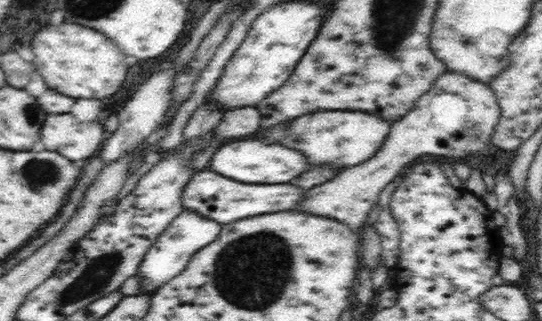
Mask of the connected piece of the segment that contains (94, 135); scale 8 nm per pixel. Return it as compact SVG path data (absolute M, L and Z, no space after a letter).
M71 113L47 115L47 121L41 129L41 141L45 149L61 151L61 155L71 161L97 155L107 135L101 123L79 123Z

